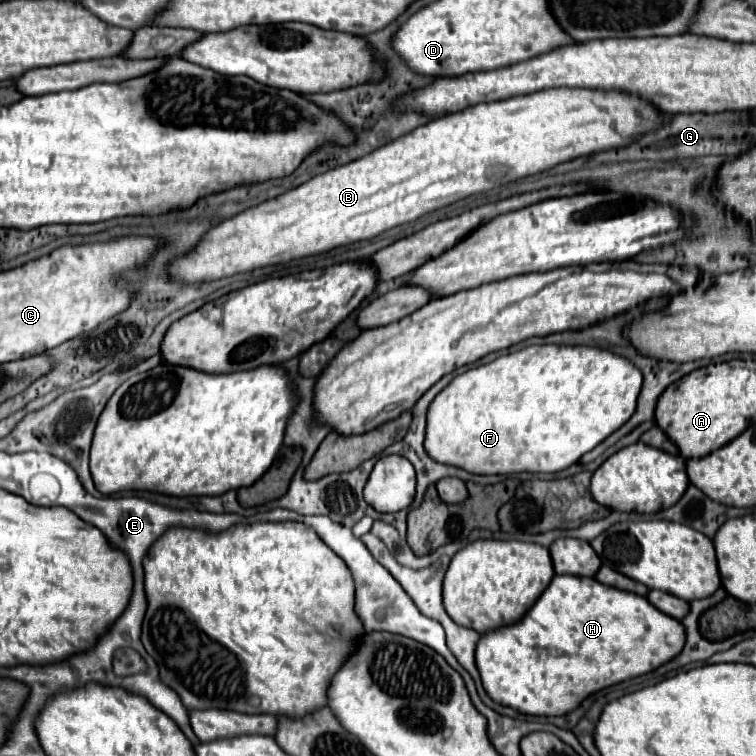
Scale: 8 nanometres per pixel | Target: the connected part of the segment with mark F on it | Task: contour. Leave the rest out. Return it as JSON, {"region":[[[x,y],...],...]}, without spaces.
{"region":[[[531,345],[527,349],[497,357],[491,363],[473,367],[461,375],[457,375],[429,405],[427,411],[427,435],[425,435],[425,449],[435,457],[435,461],[443,461],[447,465],[455,465],[459,469],[465,469],[467,473],[475,475],[507,475],[507,473],[557,473],[567,469],[569,465],[577,463],[585,453],[589,453],[593,447],[597,447],[605,437],[609,437],[613,431],[617,431],[635,411],[635,401],[639,395],[643,383],[643,375],[631,361],[603,349],[585,347],[585,345]]]}

